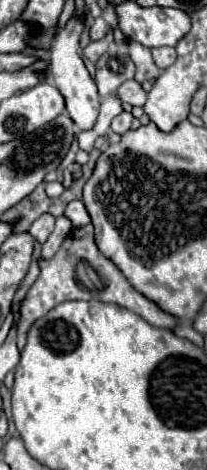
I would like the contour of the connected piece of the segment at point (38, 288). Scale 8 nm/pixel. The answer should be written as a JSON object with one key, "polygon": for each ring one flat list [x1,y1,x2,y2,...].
{"polygon":[[93,225,73,229,63,241,61,249,51,259,39,257,39,269,41,273,37,281,33,283,33,287,29,289,27,297,21,301,21,307,19,307,19,321,17,321,17,349,19,351,23,351,27,343,27,333,31,325,63,301,77,301,77,299,91,301,93,299,93,301,103,301,103,303,115,303,141,315,147,323,151,323,153,327,161,327,161,329,175,329,179,323,175,315,163,311,157,303,153,303,139,291,135,291,131,283,125,279,125,275,119,271,119,267,115,267,115,263,111,263,111,259,107,259,99,251,93,239]]}

